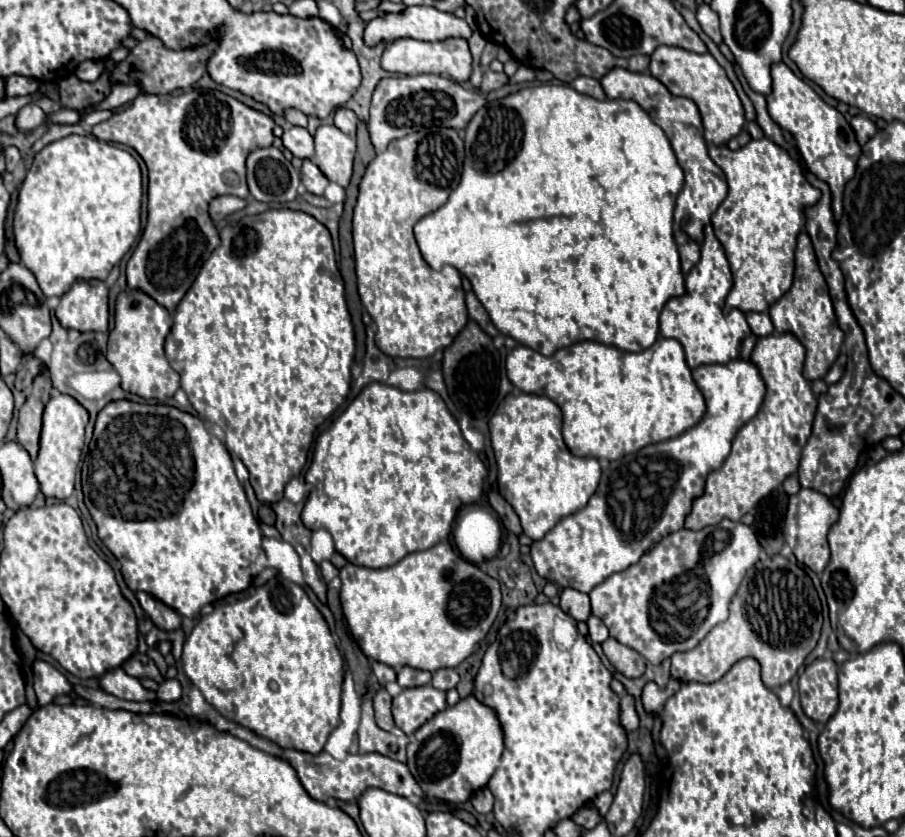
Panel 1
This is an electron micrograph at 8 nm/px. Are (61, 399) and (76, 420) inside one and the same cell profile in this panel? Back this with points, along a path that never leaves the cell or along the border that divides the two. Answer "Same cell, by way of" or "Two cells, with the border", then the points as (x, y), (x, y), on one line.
Same cell, by way of (70, 409)

